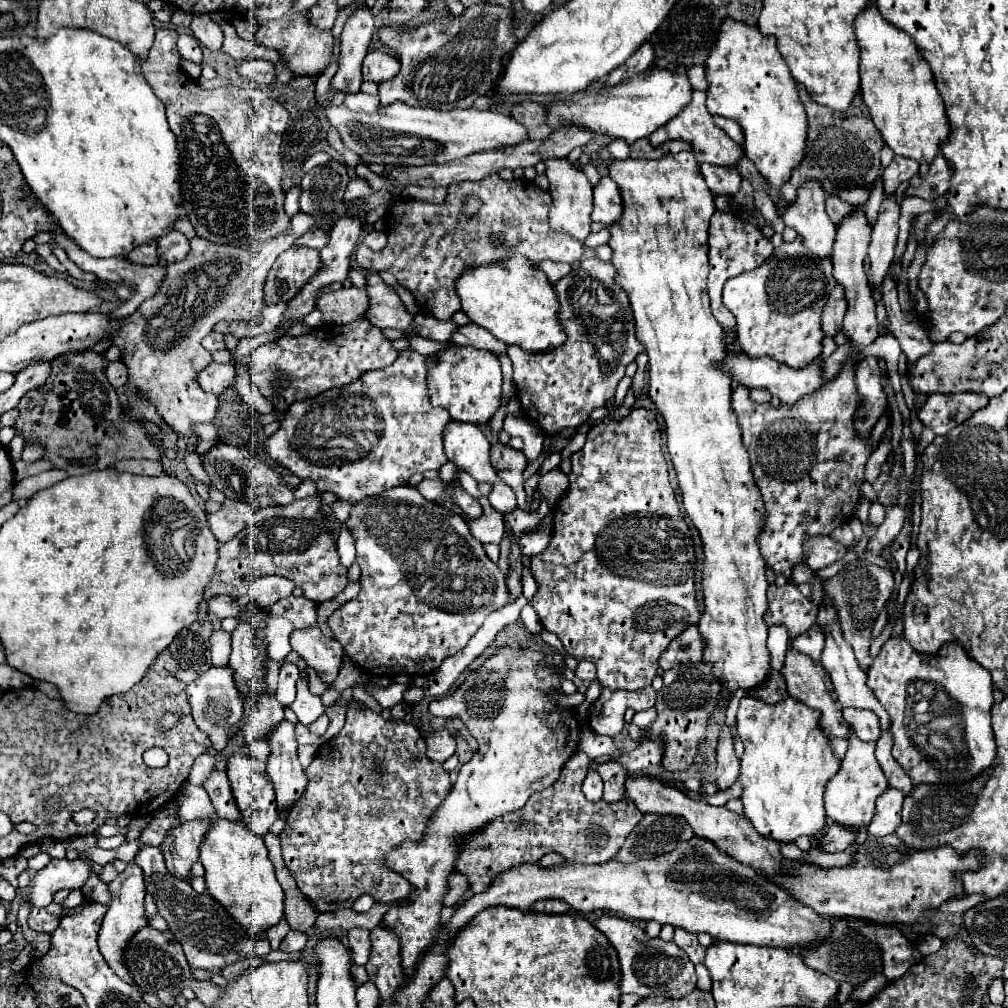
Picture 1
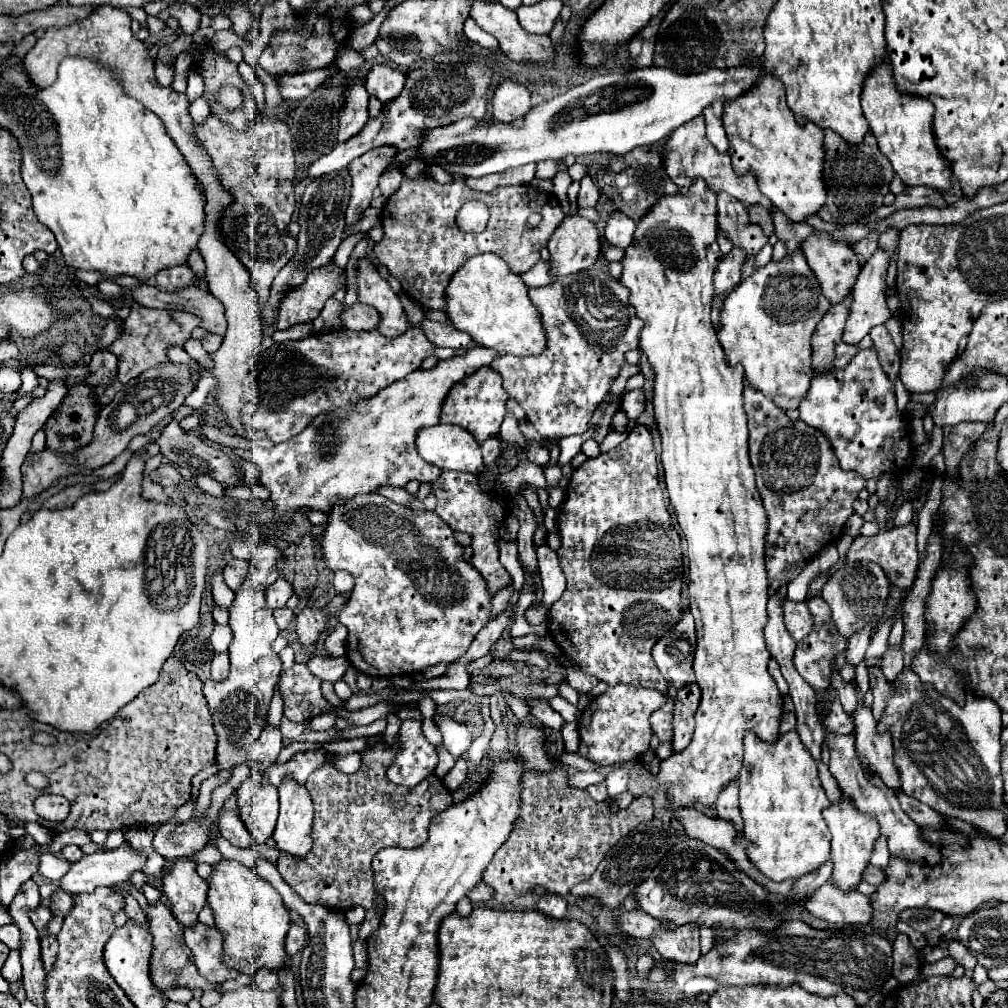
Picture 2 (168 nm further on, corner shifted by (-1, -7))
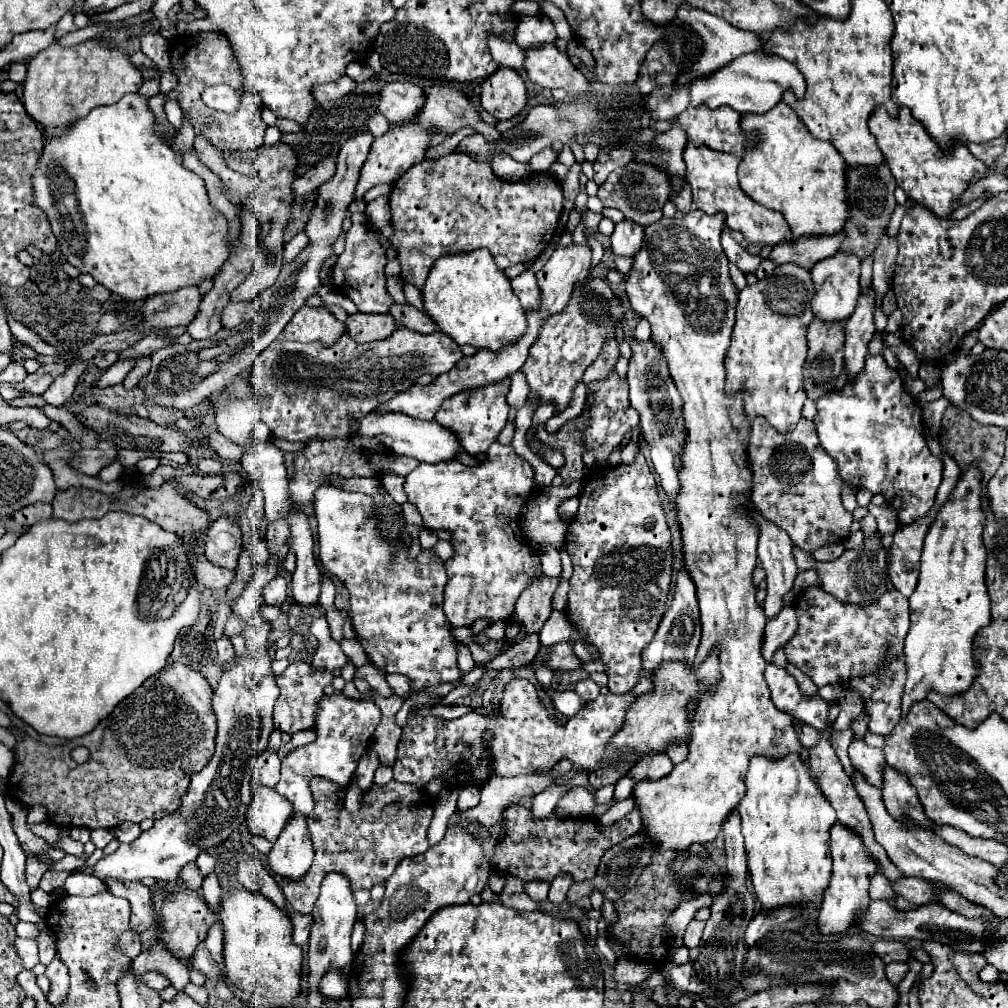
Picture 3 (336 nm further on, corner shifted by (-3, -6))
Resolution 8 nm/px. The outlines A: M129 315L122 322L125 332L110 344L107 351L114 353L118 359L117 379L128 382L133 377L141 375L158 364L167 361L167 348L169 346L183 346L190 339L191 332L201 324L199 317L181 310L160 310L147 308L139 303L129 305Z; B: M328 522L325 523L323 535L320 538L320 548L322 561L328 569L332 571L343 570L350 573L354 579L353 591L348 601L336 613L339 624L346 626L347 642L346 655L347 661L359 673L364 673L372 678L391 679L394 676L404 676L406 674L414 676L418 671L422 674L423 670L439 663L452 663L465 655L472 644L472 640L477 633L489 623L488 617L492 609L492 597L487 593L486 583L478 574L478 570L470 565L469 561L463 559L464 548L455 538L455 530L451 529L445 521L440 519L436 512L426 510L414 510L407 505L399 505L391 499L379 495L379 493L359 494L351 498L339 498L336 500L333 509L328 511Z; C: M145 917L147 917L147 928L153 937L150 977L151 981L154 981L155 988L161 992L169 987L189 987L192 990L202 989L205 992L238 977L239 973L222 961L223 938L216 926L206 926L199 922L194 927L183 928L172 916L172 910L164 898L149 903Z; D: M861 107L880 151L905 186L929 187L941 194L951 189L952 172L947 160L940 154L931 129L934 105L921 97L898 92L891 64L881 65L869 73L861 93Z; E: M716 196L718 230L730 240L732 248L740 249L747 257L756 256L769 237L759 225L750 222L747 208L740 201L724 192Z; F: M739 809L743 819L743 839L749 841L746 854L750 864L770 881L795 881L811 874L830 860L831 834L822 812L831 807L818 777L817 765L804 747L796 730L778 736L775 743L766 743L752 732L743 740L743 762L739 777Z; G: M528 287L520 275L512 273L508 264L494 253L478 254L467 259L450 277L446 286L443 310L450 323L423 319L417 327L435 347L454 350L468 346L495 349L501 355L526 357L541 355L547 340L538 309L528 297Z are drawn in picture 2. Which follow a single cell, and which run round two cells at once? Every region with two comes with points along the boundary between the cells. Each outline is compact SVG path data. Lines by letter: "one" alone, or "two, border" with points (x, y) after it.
A: one
B: one
C: two, border (183, 928), (182, 936), (185, 944), (190, 949), (197, 971), (215, 987)
D: one
E: one
F: one
G: two, border (449, 324), (465, 332), (472, 344)

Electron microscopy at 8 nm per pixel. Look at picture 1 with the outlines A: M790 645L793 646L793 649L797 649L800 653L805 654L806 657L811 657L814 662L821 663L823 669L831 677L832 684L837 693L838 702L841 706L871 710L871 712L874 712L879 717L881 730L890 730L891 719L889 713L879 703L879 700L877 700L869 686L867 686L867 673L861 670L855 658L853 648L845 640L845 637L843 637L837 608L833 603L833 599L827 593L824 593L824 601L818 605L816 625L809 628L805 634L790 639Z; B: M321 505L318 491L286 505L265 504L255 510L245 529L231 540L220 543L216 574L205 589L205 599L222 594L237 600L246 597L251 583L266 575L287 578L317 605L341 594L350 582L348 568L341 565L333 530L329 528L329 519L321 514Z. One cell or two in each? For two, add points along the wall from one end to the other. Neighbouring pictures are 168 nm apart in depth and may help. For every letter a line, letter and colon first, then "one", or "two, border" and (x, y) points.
A: two, border (815, 625), (820, 629), (824, 638), (819, 656), (820, 662)
B: one

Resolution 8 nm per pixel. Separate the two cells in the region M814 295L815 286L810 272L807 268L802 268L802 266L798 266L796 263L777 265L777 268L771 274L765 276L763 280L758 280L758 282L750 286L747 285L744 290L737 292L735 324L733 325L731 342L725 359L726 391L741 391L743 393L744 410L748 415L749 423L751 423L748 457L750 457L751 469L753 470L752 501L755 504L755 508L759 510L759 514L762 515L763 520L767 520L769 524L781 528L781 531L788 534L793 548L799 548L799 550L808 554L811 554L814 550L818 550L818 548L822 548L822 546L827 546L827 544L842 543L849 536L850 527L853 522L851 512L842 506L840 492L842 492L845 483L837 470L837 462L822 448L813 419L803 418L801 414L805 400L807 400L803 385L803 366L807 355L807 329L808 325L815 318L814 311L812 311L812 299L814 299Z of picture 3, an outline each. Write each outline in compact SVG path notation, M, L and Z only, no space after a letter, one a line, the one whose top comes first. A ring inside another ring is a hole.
M796 263L777 265L763 280L747 285L737 292L735 324L731 332L731 342L726 354L726 391L743 393L744 410L749 423L757 416L763 416L776 431L793 431L802 417L801 410L807 400L803 385L803 366L807 355L807 329L814 320L812 299L815 286L807 268Z
M757 416L751 423L748 457L753 470L751 498L755 508L763 520L788 534L793 548L811 554L827 544L842 543L849 536L853 516L842 506L840 498L845 483L837 470L837 462L822 448L813 419L801 417L793 431L781 433L763 416Z

